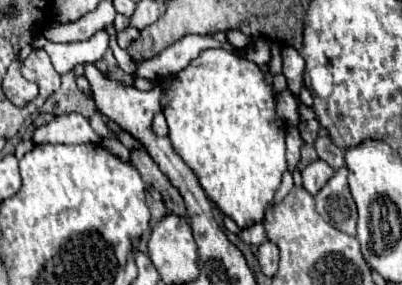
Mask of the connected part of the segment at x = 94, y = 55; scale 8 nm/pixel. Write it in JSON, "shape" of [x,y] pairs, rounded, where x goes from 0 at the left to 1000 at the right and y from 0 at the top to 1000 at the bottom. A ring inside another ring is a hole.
{"shape":[[[244,109],[214,144],[154,151],[154,158],[119,144],[109,123],[95,123],[95,130],[85,130],[85,158],[109,165],[109,179],[129,207],[134,242],[149,263],[164,263],[194,221],[239,221],[244,207],[254,207],[254,193],[269,172],[269,123],[264,123],[264,109]]]}

